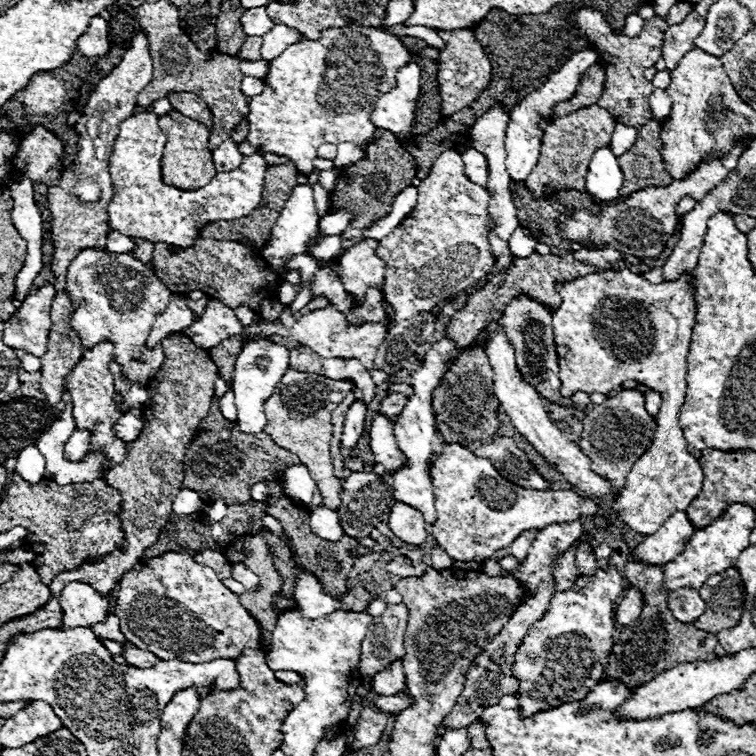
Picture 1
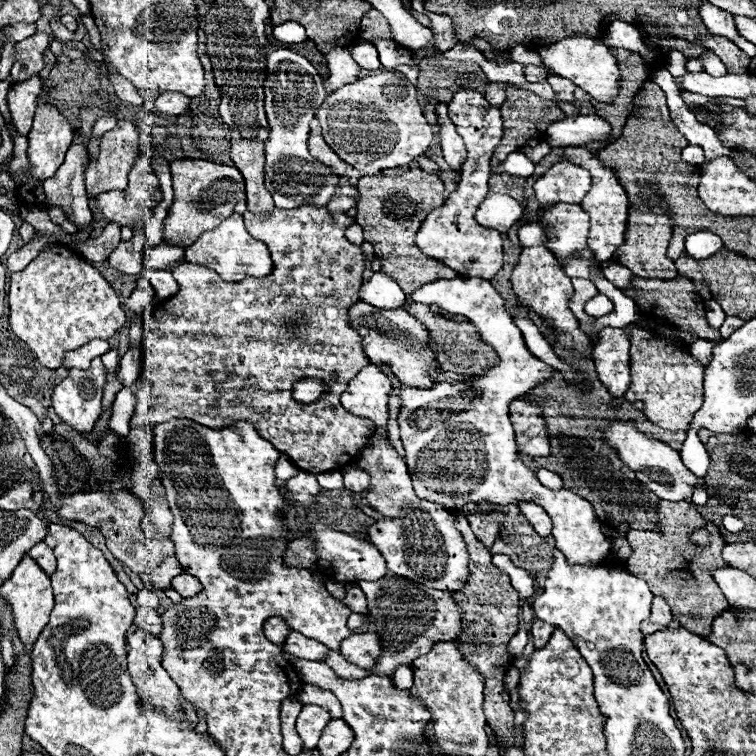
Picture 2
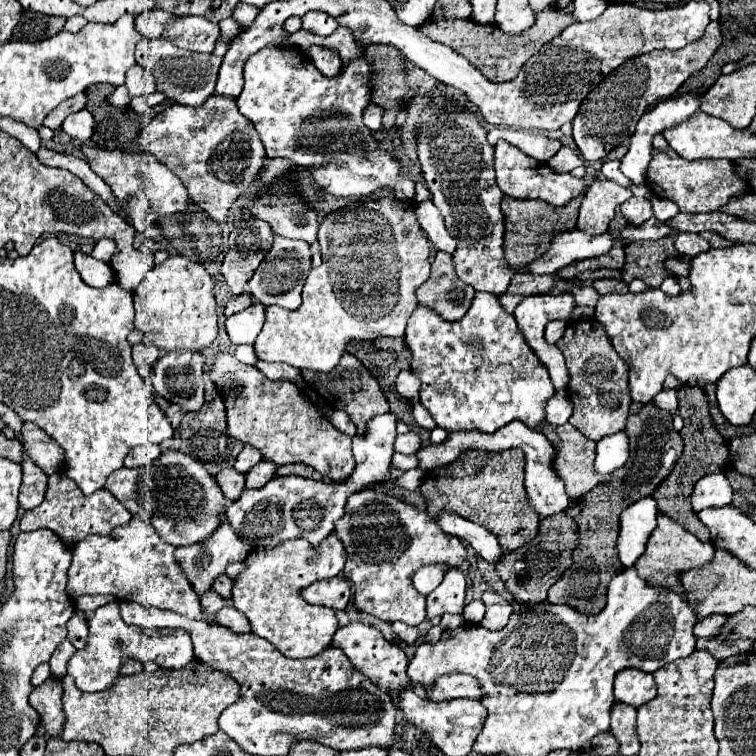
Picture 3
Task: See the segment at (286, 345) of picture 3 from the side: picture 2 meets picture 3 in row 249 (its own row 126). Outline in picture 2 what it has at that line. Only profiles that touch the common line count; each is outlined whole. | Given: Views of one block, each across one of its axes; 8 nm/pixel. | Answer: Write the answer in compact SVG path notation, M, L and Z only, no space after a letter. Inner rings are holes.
M396 70L358 78L330 92L316 112L316 120L328 146L344 162L370 176L378 176L384 168L410 164L428 150L434 138L432 126L420 110L416 86Z

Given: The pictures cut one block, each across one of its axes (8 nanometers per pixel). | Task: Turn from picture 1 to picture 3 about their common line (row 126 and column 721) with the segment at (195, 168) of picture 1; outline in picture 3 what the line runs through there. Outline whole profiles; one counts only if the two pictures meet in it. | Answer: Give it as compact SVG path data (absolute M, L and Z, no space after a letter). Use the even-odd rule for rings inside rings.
M672 148L652 150L652 160L646 170L646 184L658 198L668 198L680 206L682 212L714 212L728 200L752 192L748 178L736 174L736 164L728 160L698 160L686 162Z

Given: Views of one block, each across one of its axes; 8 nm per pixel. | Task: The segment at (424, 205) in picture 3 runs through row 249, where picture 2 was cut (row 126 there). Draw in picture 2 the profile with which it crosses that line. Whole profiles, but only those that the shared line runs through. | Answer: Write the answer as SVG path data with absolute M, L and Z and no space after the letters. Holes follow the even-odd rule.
M440 102L436 106L436 122L438 122L438 138L442 146L442 154L452 170L460 168L460 160L466 156L466 146L460 142L456 126L448 118L448 104Z

